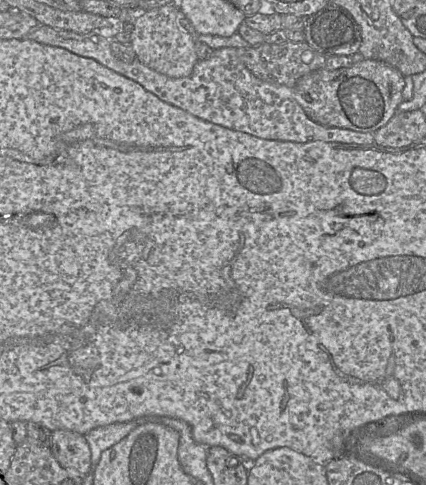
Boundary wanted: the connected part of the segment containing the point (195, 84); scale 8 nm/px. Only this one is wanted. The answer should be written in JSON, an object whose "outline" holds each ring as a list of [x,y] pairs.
{"outline":[[[40,25],[27,35],[27,39],[50,46],[62,47],[77,55],[92,58],[103,66],[138,82],[162,101],[179,107],[203,120],[246,132],[259,138],[298,143],[323,141],[344,144],[371,144],[374,142],[373,133],[325,127],[311,120],[295,100],[291,87],[274,85],[258,79],[241,61],[237,48],[215,49],[210,58],[198,60],[189,76],[171,78],[149,68],[137,58],[132,63],[120,61],[112,53],[112,40],[99,34],[99,29],[94,29],[87,34],[79,34],[69,30]]]}

